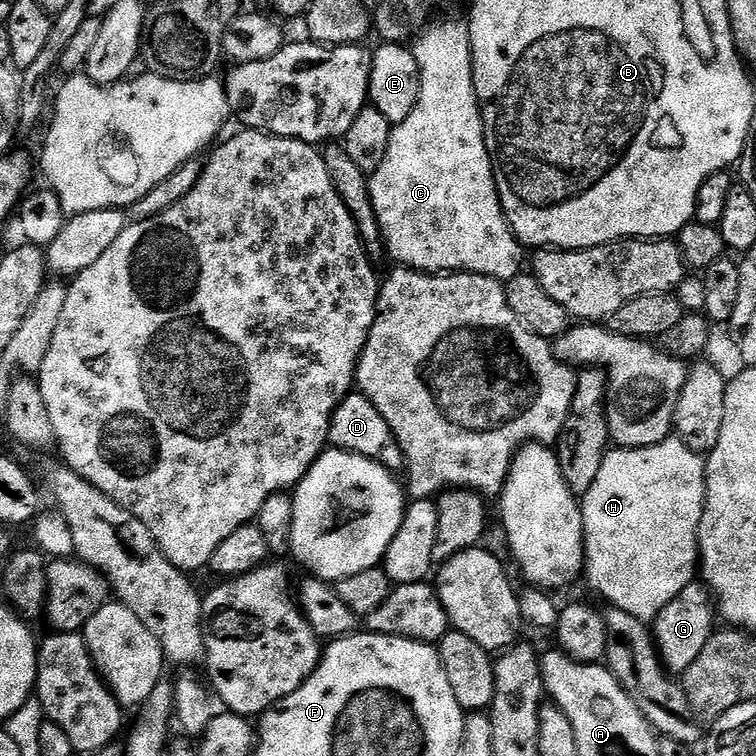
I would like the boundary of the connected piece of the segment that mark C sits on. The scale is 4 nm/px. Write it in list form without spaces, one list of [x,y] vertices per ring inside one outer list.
[[[463,19],[444,20],[441,24],[435,24],[433,23],[431,26],[423,29],[414,40],[416,61],[420,63],[420,93],[418,94],[418,102],[414,106],[410,118],[406,118],[406,122],[393,127],[390,146],[386,150],[386,158],[382,158],[382,166],[378,166],[378,170],[371,173],[368,182],[368,189],[372,195],[372,205],[380,226],[380,234],[387,255],[389,257],[393,256],[396,259],[395,263],[397,265],[429,274],[473,272],[474,274],[489,276],[501,282],[507,282],[521,275],[522,268],[520,268],[520,263],[524,260],[525,249],[520,241],[516,239],[512,228],[508,224],[508,219],[504,216],[504,208],[500,204],[500,195],[496,189],[492,159],[488,153],[486,138],[484,137],[484,123],[480,117],[480,103],[476,101],[476,91],[474,90],[472,43],[470,42],[468,25]]]

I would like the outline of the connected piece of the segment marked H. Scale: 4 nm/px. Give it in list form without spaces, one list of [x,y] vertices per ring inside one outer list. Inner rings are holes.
[[[669,438],[663,440],[661,444],[655,444],[649,448],[616,448],[609,451],[604,457],[602,466],[598,470],[598,478],[594,478],[594,486],[590,486],[588,492],[583,493],[582,496],[582,511],[584,514],[584,570],[583,575],[588,576],[588,584],[605,600],[605,605],[617,608],[618,610],[626,610],[626,614],[630,614],[634,618],[643,620],[645,622],[655,621],[656,616],[662,611],[666,610],[666,606],[670,606],[670,602],[674,602],[674,598],[678,598],[678,594],[682,594],[682,590],[686,590],[688,584],[693,583],[698,576],[698,561],[700,559],[700,523],[702,522],[702,514],[704,513],[704,499],[706,498],[706,460],[701,453],[690,450],[678,438]]]

